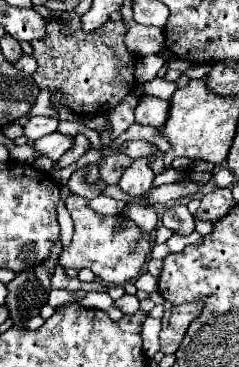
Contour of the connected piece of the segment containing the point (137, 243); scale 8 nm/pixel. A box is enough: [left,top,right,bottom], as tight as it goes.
[61,194,151,286]

